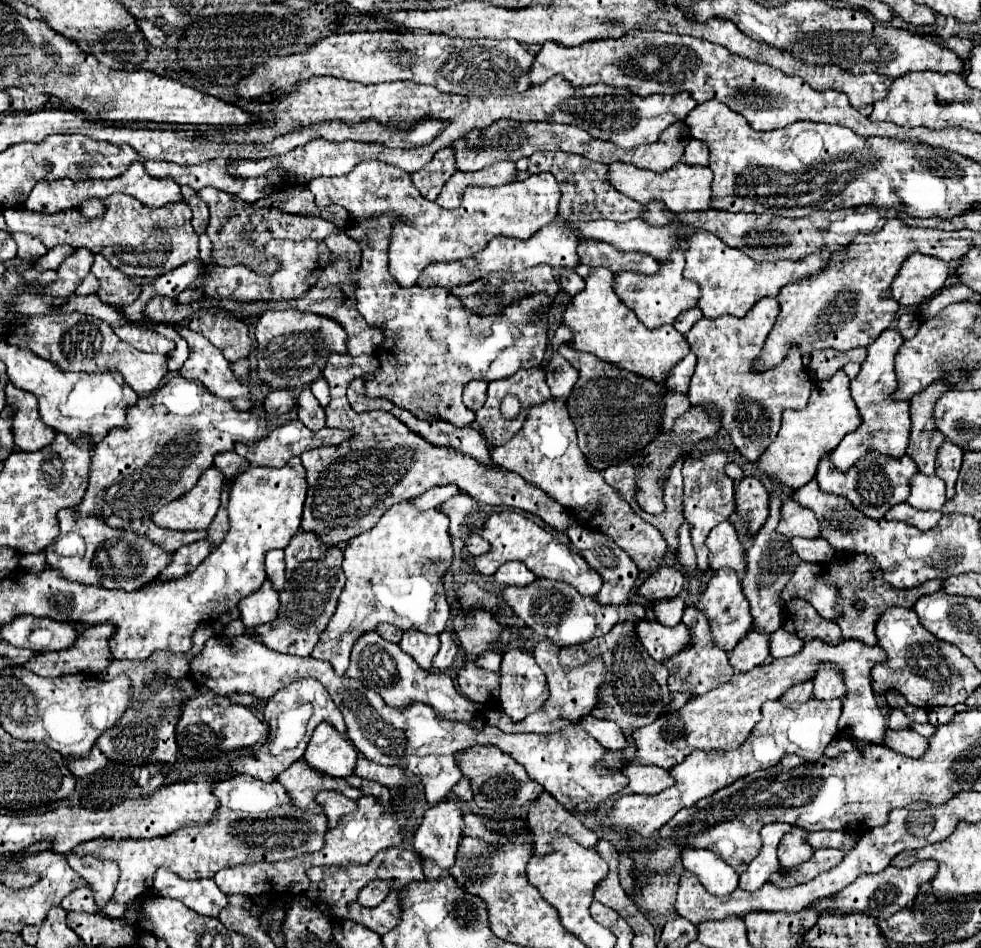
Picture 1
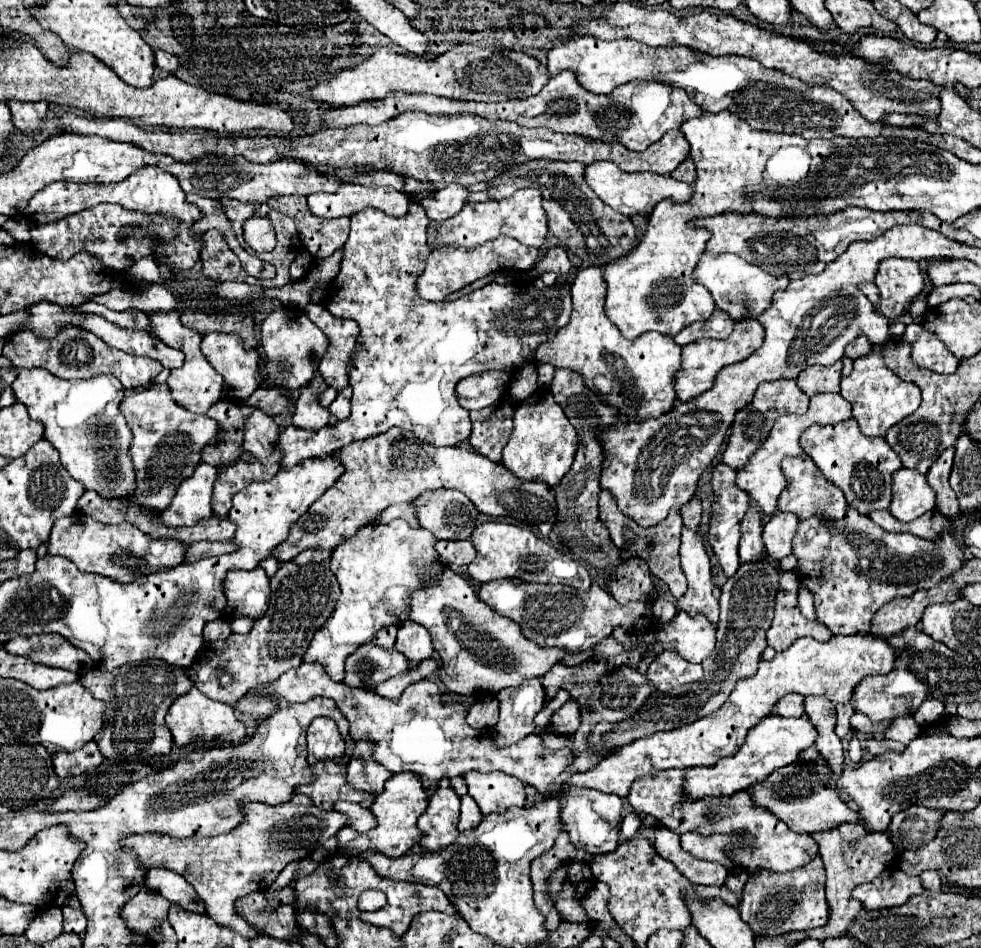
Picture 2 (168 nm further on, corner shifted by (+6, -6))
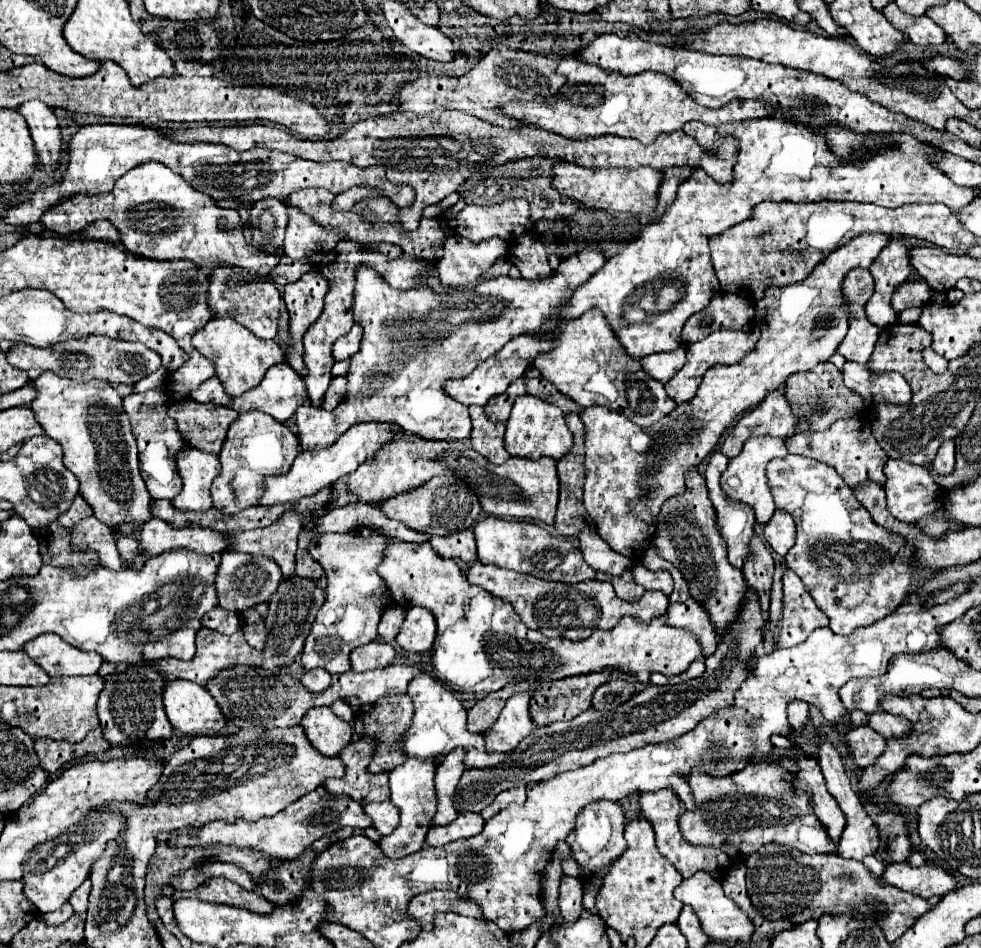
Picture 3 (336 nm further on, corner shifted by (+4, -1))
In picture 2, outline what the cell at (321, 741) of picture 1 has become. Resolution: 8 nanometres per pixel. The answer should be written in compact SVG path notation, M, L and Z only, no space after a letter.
M314 718L308 726L308 764L318 760L340 758L344 754L344 738L338 732L338 726L332 718Z

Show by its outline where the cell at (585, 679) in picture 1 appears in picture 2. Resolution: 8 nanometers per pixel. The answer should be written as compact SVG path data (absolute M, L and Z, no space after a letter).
M560 690L558 696L556 696L554 700L550 700L550 702L536 714L536 718L534 718L536 728L546 728L548 722L550 722L550 718L552 718L552 714L554 714L554 712L556 712L568 698L570 698L570 694L568 694L566 690Z

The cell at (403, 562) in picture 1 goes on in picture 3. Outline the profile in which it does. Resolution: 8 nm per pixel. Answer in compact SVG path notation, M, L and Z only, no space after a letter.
M360 527L348 533L316 535L316 539L312 539L310 555L322 565L328 577L328 599L318 611L316 623L312 625L302 651L302 665L306 669L324 667L330 675L346 673L350 669L352 649L378 637L378 621L382 613L392 605L388 585L376 573L376 567L384 559L386 547L388 539L370 527Z

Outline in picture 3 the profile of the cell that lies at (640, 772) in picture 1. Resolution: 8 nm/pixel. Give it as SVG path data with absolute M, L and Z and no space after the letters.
M748 765L726 777L712 777L694 769L686 775L686 781L692 789L696 809L686 809L678 819L678 827L692 845L718 847L734 863L744 863L746 857L768 843L798 849L808 855L836 851L826 829L812 813L810 797L792 787L790 773L780 765Z

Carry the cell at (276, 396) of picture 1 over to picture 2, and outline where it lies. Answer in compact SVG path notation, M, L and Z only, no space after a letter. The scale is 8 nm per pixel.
M254 410L246 420L244 420L244 440L242 440L242 452L250 454L250 460L242 460L238 458L234 464L222 466L218 470L218 478L214 484L214 494L212 494L212 510L218 516L228 516L230 508L232 508L232 498L234 494L238 494L242 488L246 488L252 482L264 482L276 476L276 472L280 470L278 464L282 460L282 454L276 454L274 442L278 442L280 430L274 422L274 418L266 416L262 410Z

